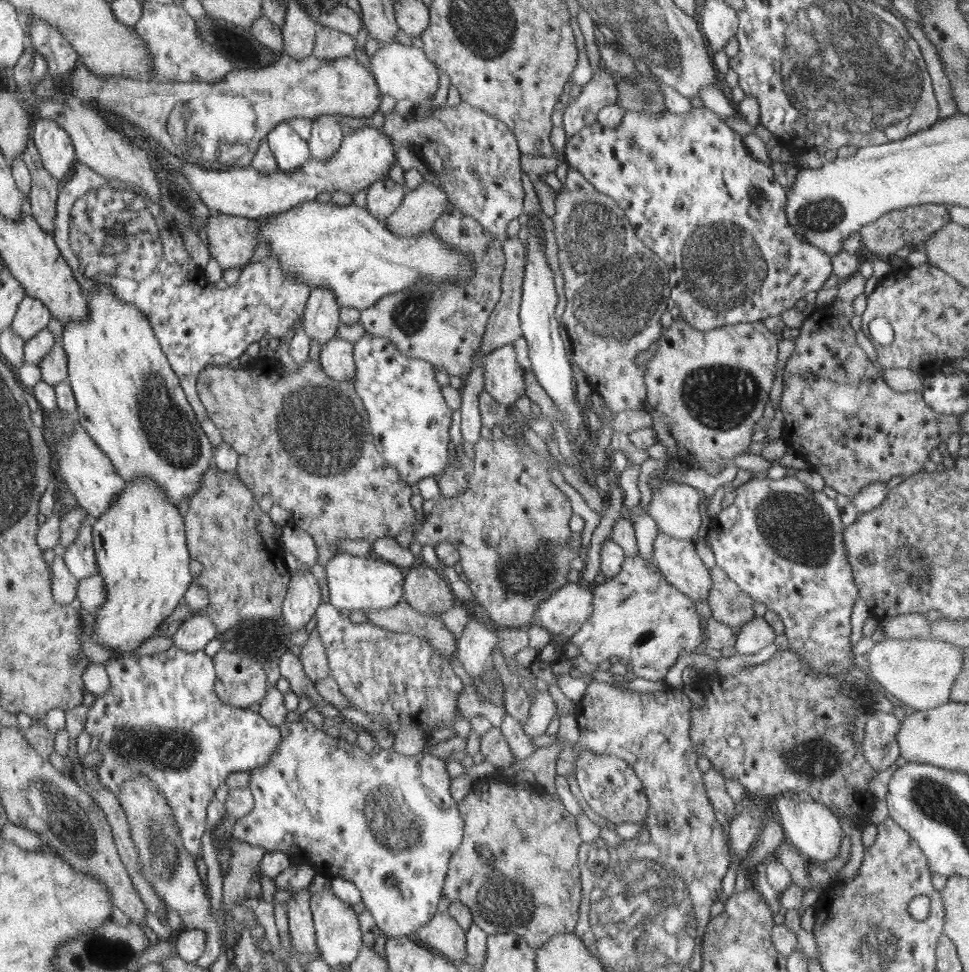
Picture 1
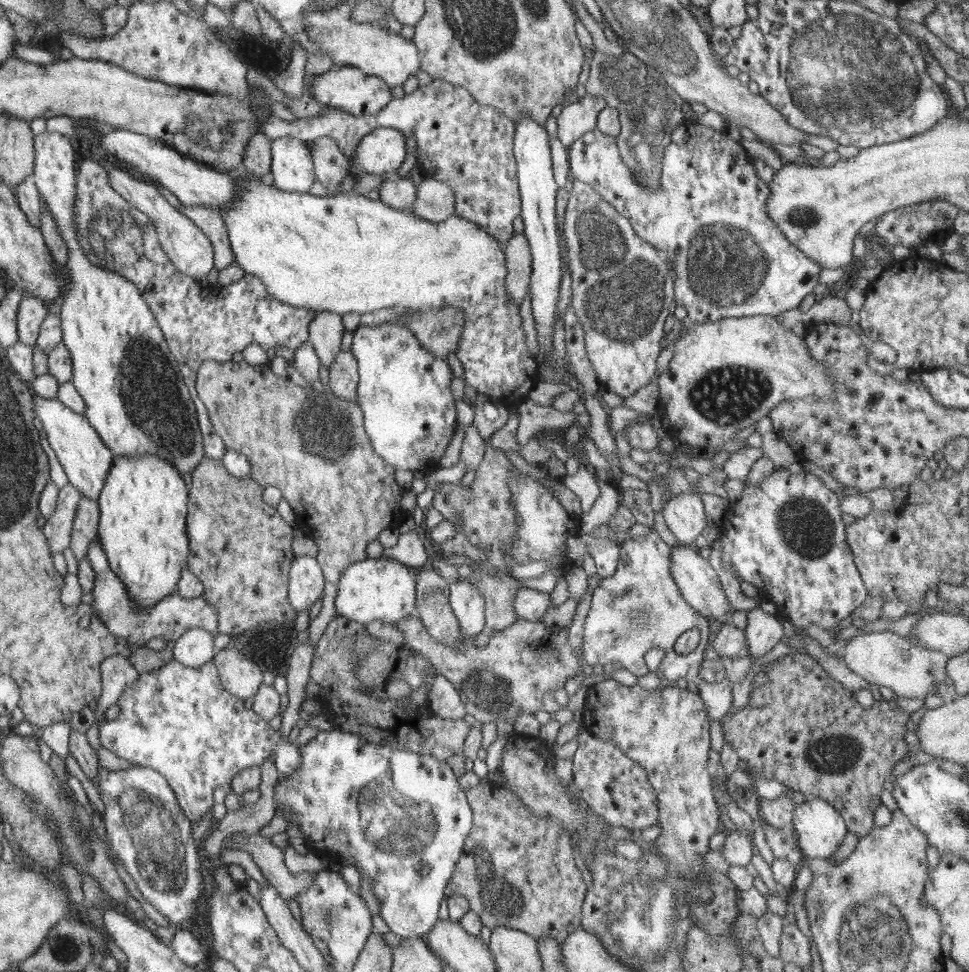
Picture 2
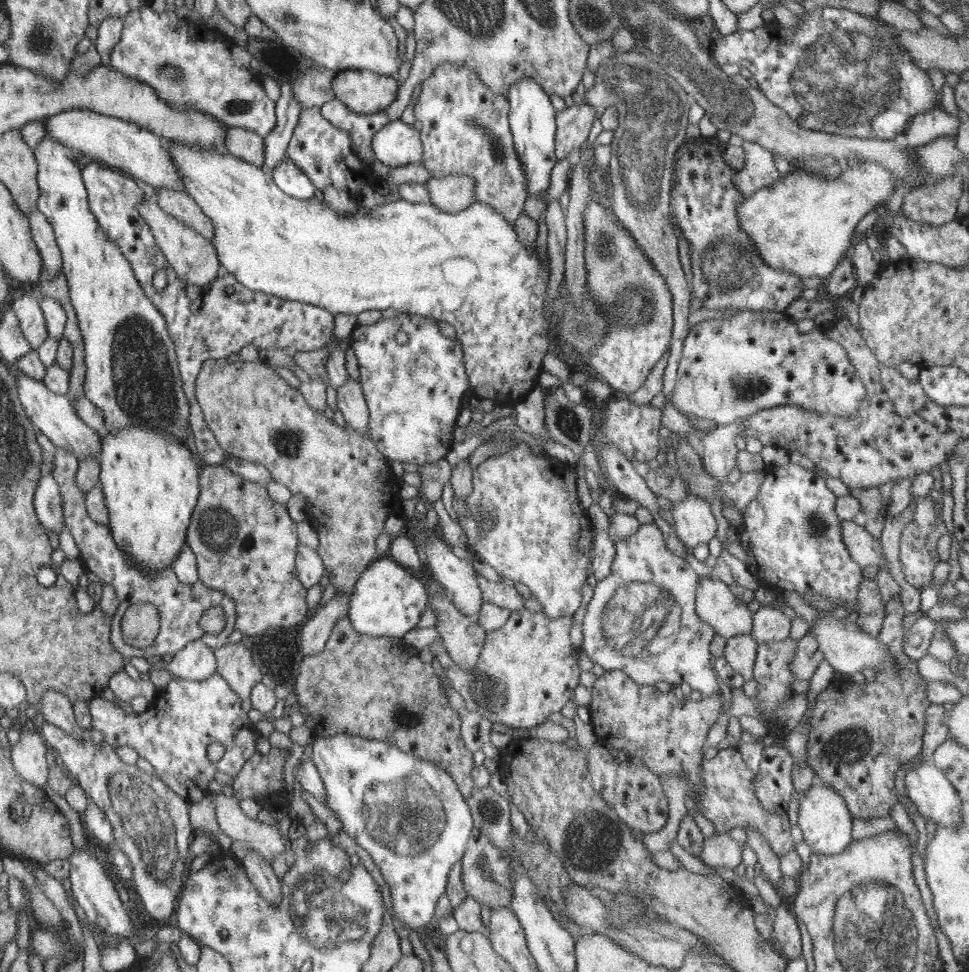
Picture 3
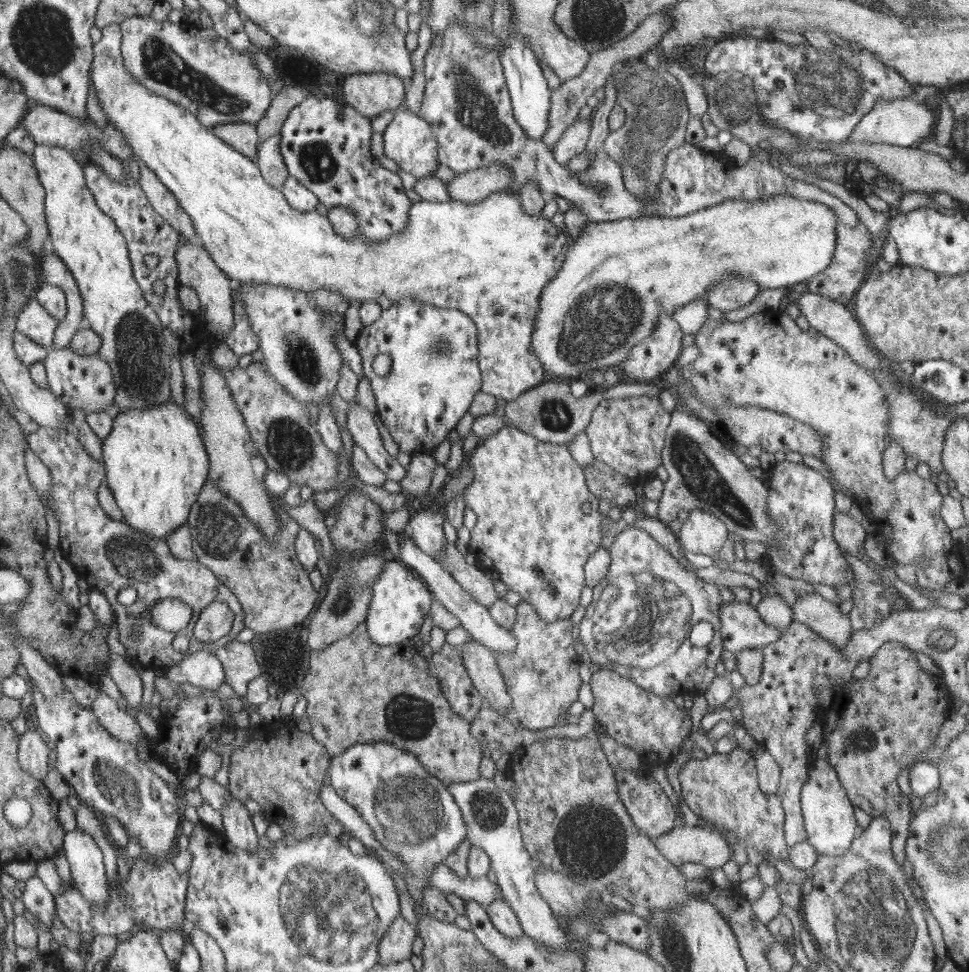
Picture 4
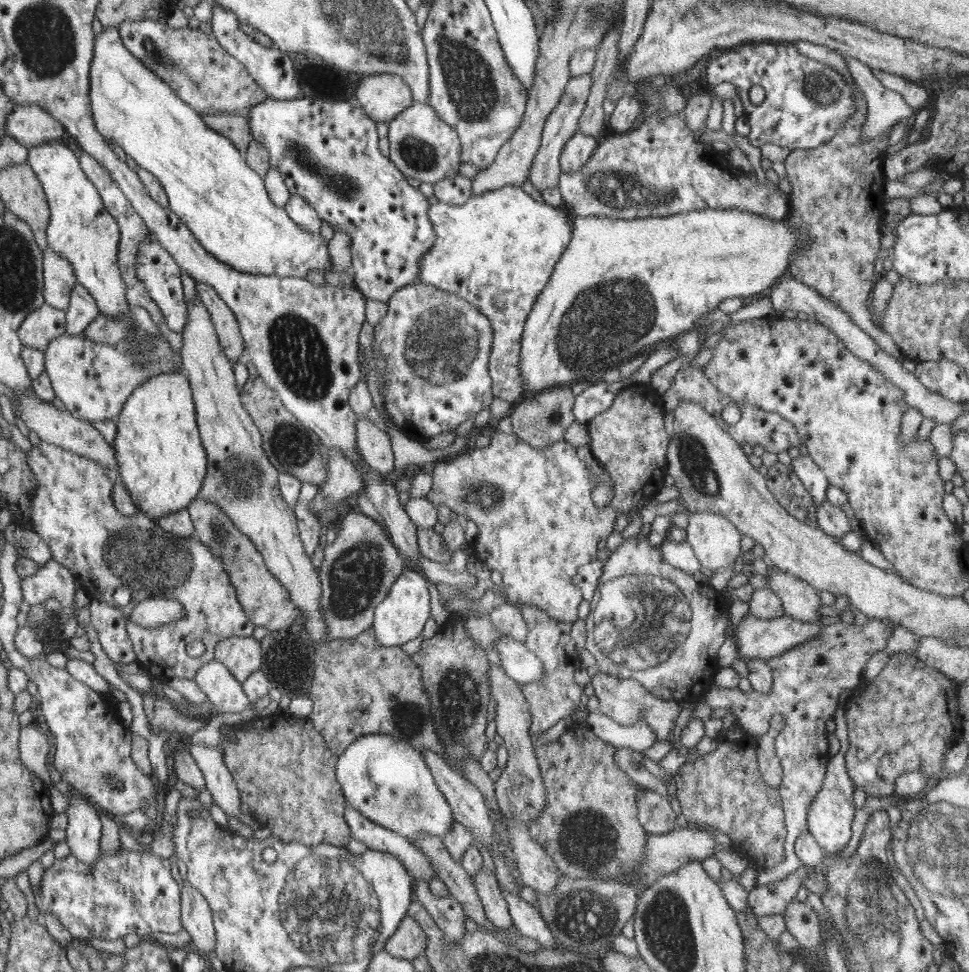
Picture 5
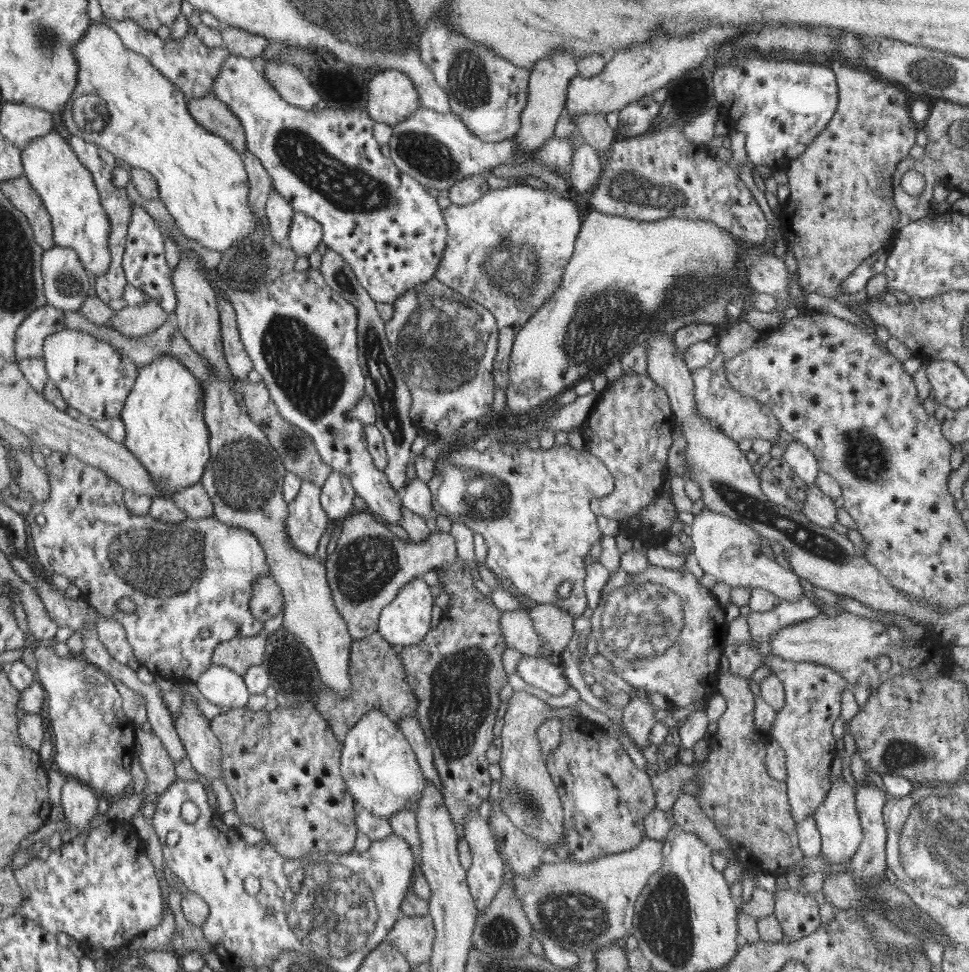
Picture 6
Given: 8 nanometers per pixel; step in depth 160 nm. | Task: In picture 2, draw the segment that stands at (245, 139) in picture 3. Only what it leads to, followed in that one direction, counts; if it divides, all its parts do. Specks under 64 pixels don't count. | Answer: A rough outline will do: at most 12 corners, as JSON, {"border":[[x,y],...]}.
{"border":[[261,132],[250,138],[243,170],[268,178],[272,140]]}

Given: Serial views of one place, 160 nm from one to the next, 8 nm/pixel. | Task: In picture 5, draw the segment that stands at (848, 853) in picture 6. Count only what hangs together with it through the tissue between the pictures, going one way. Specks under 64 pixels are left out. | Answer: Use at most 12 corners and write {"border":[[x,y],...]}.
{"border":[[845,712],[832,715],[839,753],[826,765],[808,809],[808,831],[826,854],[844,850],[856,816],[855,790],[845,766]]}

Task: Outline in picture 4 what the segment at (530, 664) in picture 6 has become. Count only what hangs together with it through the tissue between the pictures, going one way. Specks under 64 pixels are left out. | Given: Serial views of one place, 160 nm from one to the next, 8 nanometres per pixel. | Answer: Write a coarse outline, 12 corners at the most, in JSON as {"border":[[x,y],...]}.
{"border":[[406,530],[399,560],[409,564],[470,634],[499,654],[517,640]]}

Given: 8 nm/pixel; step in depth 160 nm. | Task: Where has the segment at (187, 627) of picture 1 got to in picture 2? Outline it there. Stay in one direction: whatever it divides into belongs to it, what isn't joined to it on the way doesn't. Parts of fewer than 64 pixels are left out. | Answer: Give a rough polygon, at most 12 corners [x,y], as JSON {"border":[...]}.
{"border":[[191,628],[175,641],[173,658],[200,668],[216,653],[215,637]]}

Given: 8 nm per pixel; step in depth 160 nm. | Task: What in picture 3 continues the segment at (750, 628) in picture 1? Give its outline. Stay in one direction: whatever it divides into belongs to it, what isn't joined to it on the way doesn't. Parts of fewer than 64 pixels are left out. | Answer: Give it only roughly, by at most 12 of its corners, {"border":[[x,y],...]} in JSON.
{"border":[[763,604],[753,614],[752,635],[758,646],[784,641],[791,620]]}

